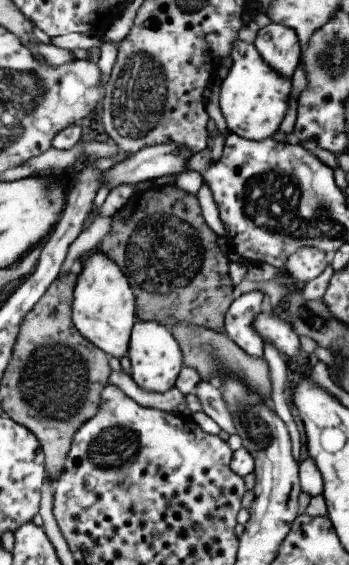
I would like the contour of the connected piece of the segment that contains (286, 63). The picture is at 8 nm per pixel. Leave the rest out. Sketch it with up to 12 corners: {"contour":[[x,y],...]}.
{"contour":[[278,23],[253,43],[266,64],[292,78],[302,54],[293,28]]}

